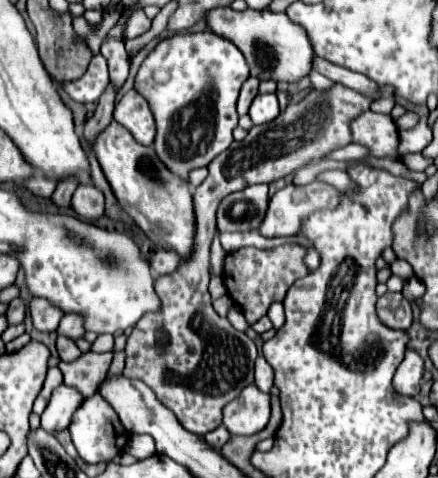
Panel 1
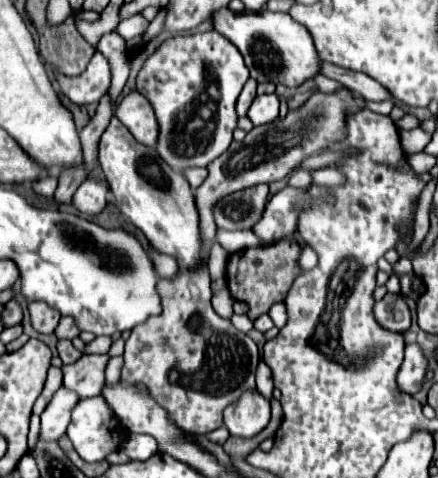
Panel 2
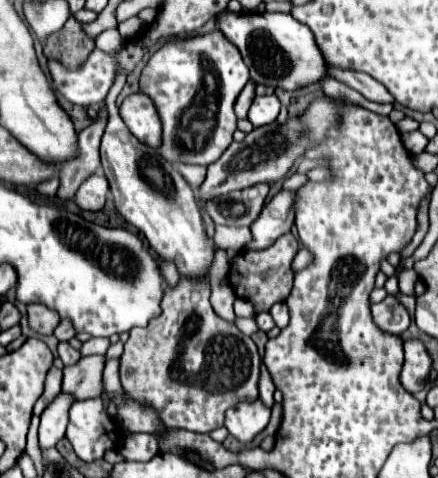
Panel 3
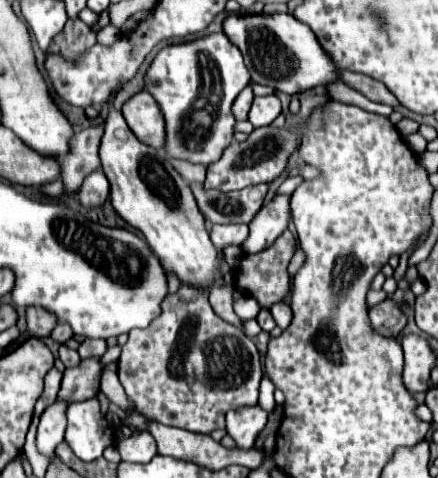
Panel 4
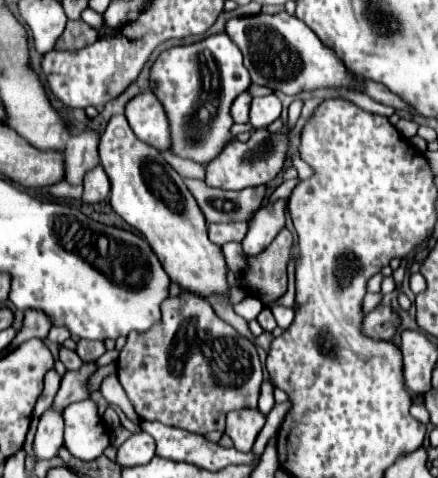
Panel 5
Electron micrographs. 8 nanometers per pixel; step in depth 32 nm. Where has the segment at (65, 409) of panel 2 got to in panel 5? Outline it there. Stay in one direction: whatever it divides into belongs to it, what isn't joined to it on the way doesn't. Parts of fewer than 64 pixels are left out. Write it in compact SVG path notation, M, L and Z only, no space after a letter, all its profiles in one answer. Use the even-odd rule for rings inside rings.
M48 408L48 412L40 416L38 432L34 438L36 458L56 458L60 446L64 444L62 436L64 436L62 412L52 412L52 408Z

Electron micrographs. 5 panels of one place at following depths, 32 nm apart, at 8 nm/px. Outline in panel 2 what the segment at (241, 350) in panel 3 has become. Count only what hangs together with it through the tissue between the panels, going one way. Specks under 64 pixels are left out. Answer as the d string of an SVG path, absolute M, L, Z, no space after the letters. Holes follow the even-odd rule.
M208 264L200 268L200 272L180 272L168 280L162 278L160 284L160 298L164 310L158 316L150 316L144 324L132 328L130 338L126 340L124 350L124 368L122 380L134 384L142 382L154 400L168 410L172 420L190 434L208 434L222 426L222 410L236 402L246 388L256 388L256 364L258 364L258 348L248 338L248 334L236 330L230 320L220 318L212 304L210 292L210 274Z

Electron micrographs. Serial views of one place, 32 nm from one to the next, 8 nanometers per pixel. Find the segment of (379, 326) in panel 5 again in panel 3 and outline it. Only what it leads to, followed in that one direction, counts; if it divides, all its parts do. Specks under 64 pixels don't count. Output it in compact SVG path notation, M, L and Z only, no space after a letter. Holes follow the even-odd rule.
M390 294L382 302L372 306L372 316L376 324L390 334L402 334L410 326L408 310L396 296L390 296Z

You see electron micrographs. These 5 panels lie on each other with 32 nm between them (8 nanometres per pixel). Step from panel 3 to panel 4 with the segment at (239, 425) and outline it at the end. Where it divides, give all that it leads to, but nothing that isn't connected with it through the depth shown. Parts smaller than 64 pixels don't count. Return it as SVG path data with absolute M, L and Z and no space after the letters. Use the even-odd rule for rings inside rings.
M260 404L252 408L244 406L226 412L226 430L242 450L254 446L256 436L264 430L266 424L268 424L268 412L260 408Z

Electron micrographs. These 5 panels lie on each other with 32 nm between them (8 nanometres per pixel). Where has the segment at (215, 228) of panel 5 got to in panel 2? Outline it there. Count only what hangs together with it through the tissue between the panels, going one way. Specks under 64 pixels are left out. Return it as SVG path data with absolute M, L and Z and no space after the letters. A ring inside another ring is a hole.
M218 230L216 234L220 246L224 246L226 252L238 252L242 248L260 247L261 241L254 236L252 230Z

